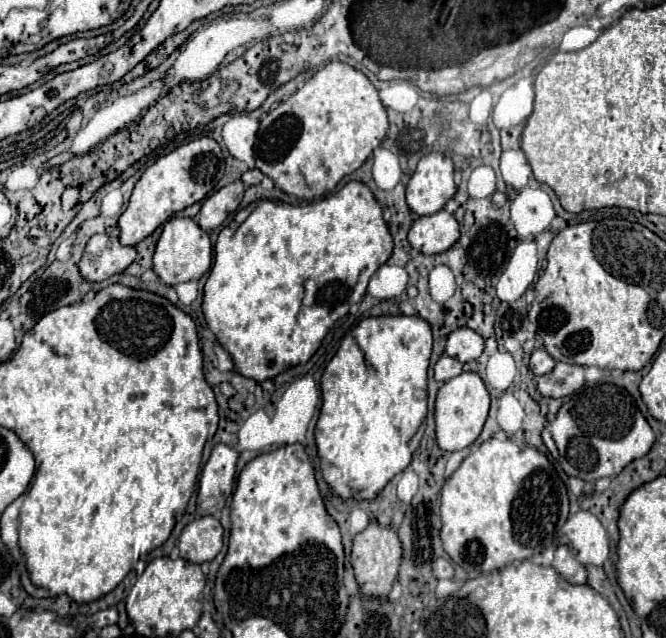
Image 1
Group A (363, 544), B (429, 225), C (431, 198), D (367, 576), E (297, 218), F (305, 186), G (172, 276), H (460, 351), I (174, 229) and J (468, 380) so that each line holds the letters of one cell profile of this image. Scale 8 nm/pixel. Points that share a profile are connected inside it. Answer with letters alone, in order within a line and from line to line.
A D
B
C
E
F
G I
H
J

